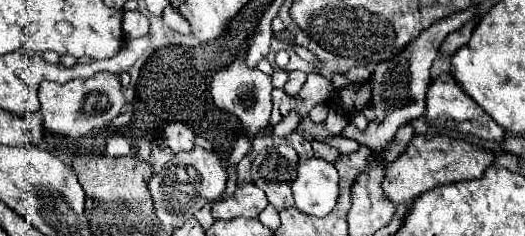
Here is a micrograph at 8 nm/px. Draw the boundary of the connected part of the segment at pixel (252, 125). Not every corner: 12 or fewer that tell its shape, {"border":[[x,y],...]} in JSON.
{"border":[[239,57],[211,81],[215,107],[251,137],[269,123],[275,69]]}

